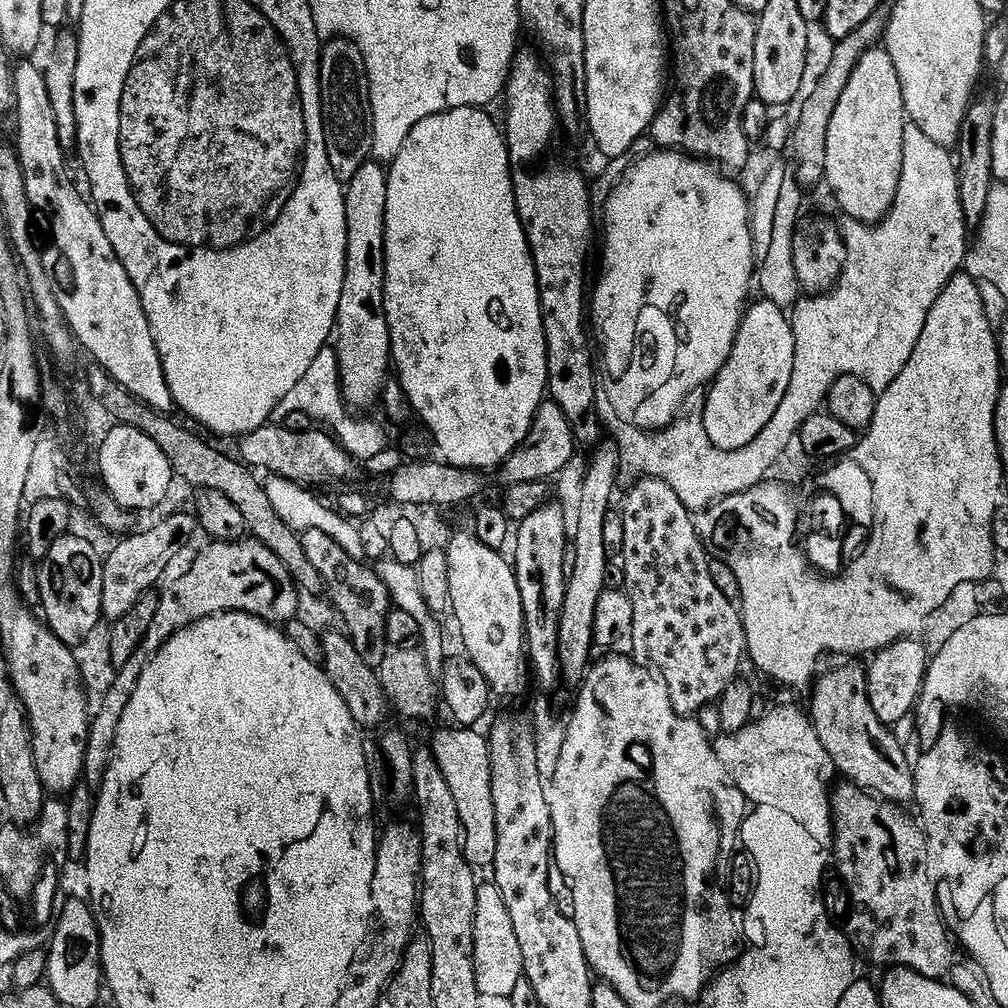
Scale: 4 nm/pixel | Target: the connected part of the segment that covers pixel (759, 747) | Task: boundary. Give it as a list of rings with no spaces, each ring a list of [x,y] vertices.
[[[776,708],[765,720],[757,719],[742,730],[715,737],[716,757],[728,771],[733,784],[740,788],[753,805],[775,806],[794,818],[806,818],[809,822],[827,820],[830,816],[830,796],[824,793],[824,767],[829,767],[828,752],[818,738],[811,719],[796,708]]]

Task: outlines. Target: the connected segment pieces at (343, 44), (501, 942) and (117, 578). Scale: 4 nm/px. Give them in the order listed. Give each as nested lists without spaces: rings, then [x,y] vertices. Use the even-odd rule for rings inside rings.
[[[334,39],[323,45],[320,57],[320,119],[324,128],[322,142],[326,146],[328,161],[336,177],[347,182],[358,174],[362,165],[369,163],[372,155],[372,107],[368,93],[368,73],[364,70],[364,59],[351,40]]]
[[[488,882],[488,884],[481,883],[479,887],[477,887],[476,913],[473,918],[473,970],[476,971],[479,995],[488,995],[490,999],[502,998],[503,996],[511,997],[514,994],[514,986],[518,986],[518,982],[525,979],[524,963],[522,962],[522,946],[518,946],[518,934],[514,934],[514,922],[510,922],[510,910],[506,910],[506,902],[494,882]]]
[[[195,515],[168,516],[161,524],[156,524],[145,532],[137,531],[135,534],[125,535],[121,539],[124,541],[103,561],[104,581],[101,600],[103,619],[108,622],[121,620],[130,610],[130,606],[134,606],[139,596],[155,585],[152,583],[163,574],[164,567],[171,562],[172,556],[179,554],[184,539],[192,531],[197,531],[197,528],[198,520]]]

